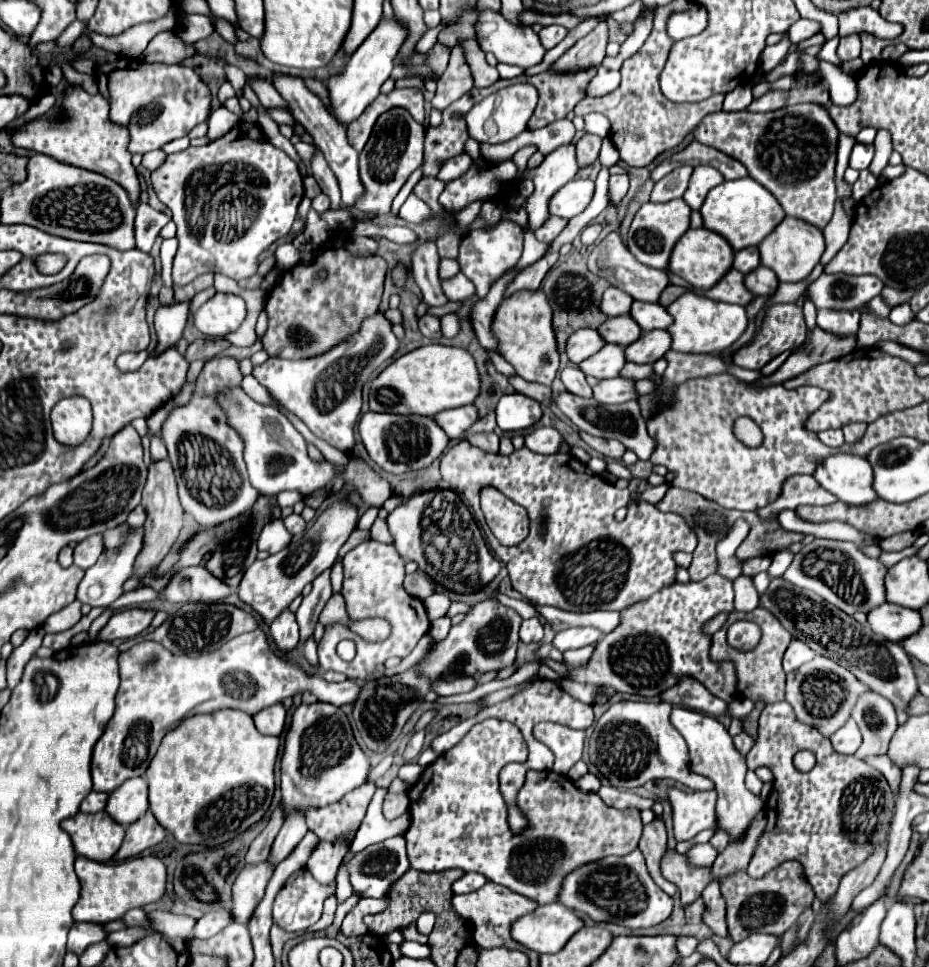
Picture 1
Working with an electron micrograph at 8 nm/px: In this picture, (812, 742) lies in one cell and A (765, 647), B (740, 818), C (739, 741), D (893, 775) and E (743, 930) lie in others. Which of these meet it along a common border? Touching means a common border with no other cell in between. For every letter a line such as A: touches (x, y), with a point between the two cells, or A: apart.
A: touches (774, 703)
B: touches (745, 762)
C: touches (752, 746)
D: touches (881, 774)
E: touches (778, 866)

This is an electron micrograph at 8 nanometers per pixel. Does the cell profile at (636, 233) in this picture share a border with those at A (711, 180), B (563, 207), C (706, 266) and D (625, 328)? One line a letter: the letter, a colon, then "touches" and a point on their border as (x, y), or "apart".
A: touches (686, 203)
B: apart
C: touches (671, 255)
D: apart

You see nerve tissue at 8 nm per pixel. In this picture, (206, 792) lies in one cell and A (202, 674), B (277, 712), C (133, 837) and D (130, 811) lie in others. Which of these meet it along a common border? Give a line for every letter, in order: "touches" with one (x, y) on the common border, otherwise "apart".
A: touches (191, 715)
B: touches (262, 732)
C: touches (158, 821)
D: touches (148, 792)

